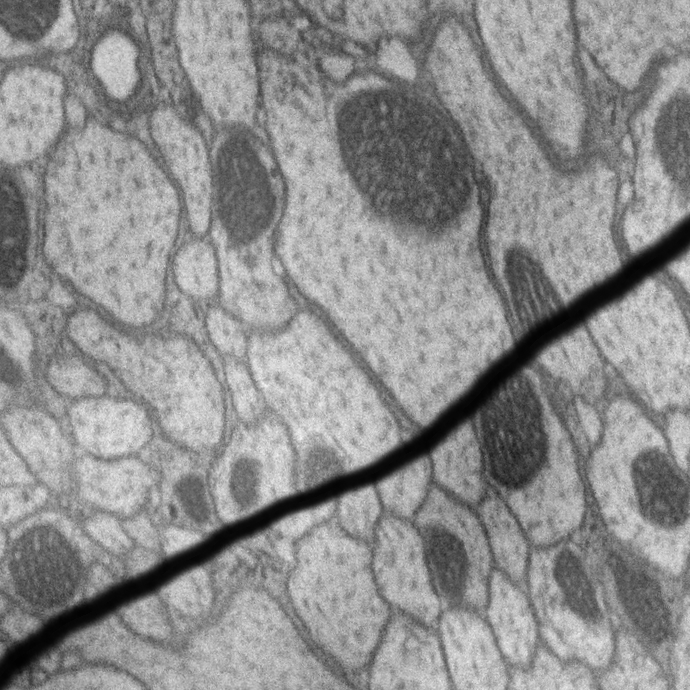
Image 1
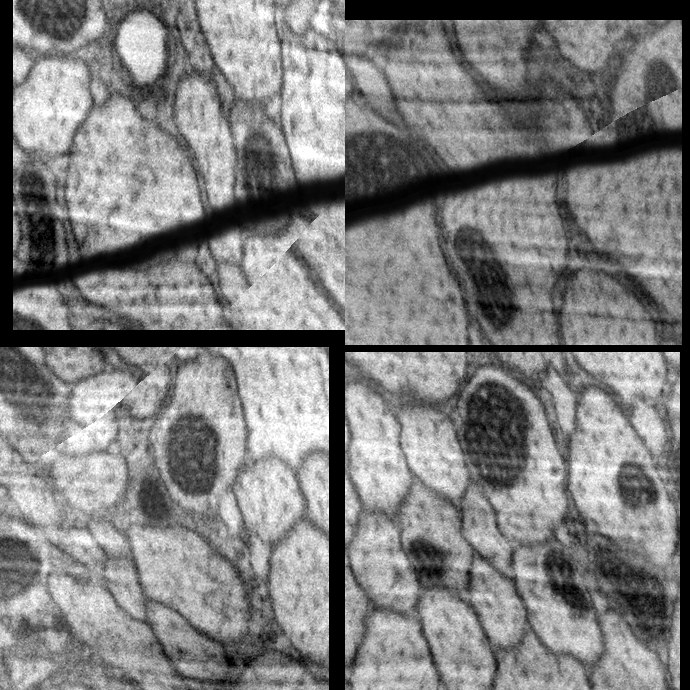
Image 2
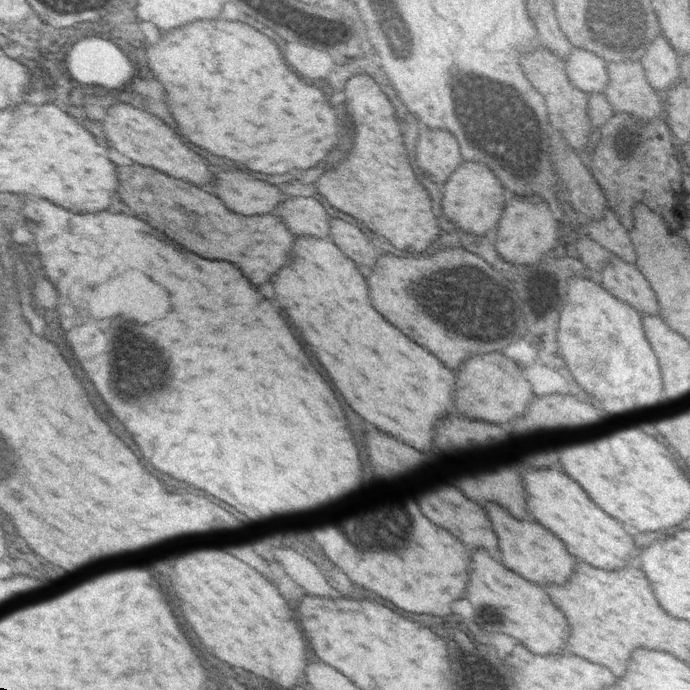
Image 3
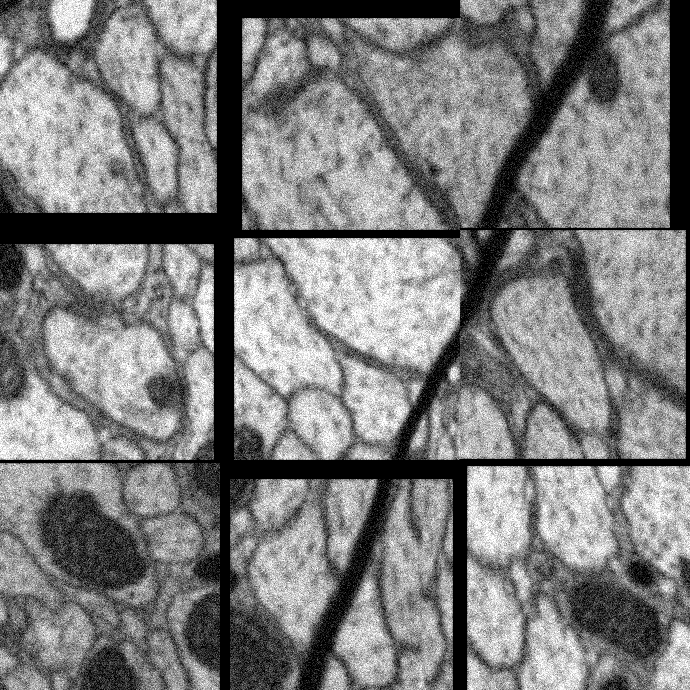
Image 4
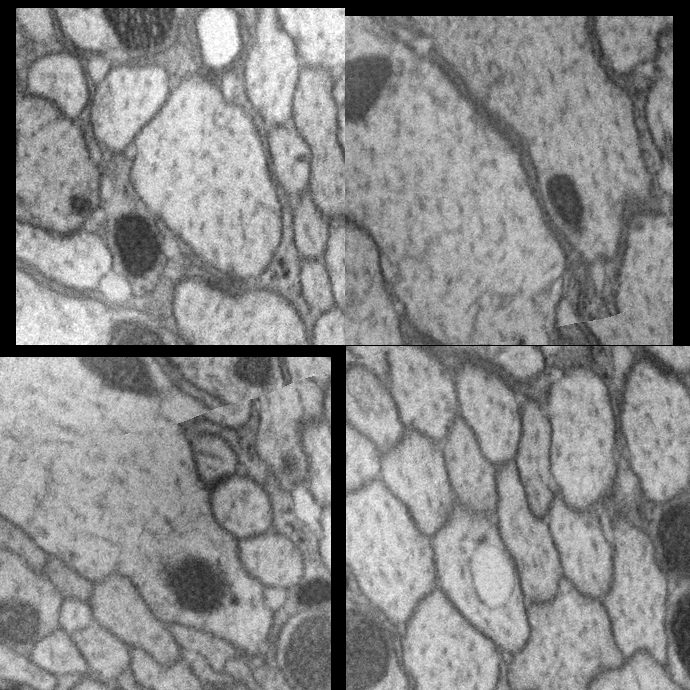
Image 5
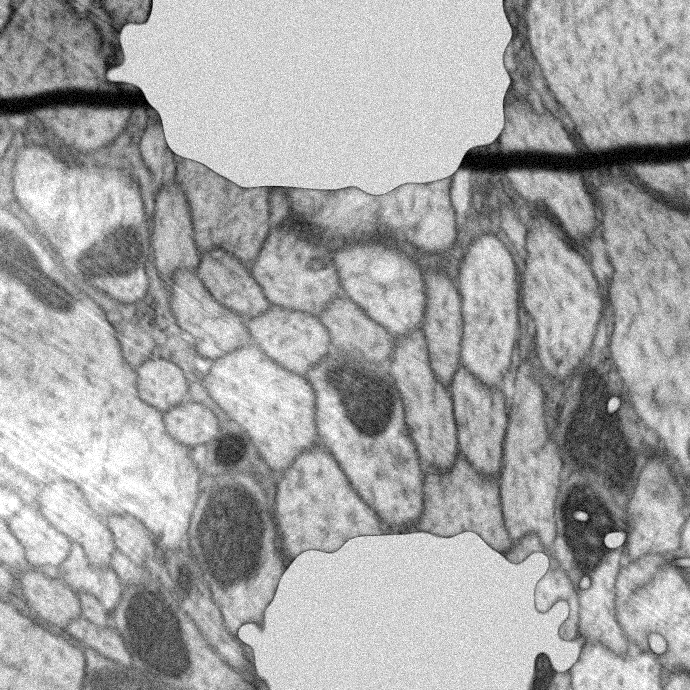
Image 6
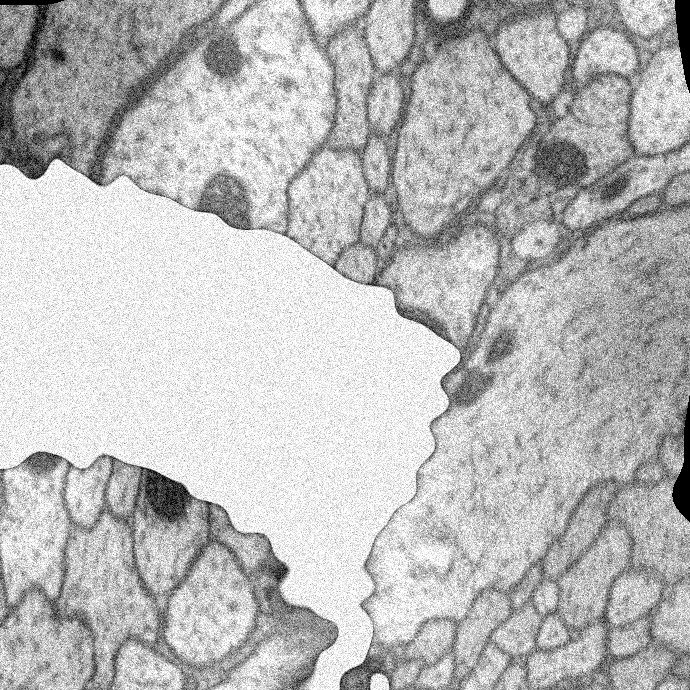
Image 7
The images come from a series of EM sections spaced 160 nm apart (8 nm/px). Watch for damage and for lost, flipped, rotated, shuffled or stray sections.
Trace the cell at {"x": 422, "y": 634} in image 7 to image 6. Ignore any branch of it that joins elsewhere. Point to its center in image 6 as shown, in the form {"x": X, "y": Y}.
{"x": 129, "y": 535}

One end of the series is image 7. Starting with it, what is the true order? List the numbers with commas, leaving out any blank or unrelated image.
7, 6, 5, 4, 3, 2, 1

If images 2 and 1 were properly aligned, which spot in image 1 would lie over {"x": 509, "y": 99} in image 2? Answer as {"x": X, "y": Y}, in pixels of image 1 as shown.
{"x": 526, "y": 75}

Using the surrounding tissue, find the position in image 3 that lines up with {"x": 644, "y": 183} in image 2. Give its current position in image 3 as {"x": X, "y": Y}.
{"x": 115, "y": 637}

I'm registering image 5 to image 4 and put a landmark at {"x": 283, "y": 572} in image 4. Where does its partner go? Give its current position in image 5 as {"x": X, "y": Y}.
{"x": 368, "y": 562}

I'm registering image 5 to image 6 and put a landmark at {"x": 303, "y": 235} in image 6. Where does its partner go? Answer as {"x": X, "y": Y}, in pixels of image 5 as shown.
{"x": 435, "y": 322}

